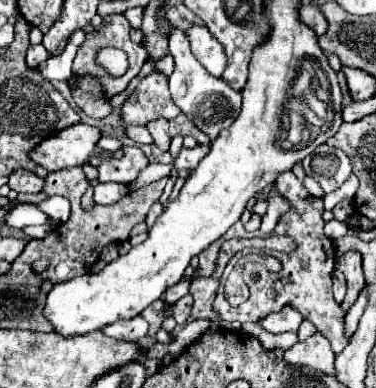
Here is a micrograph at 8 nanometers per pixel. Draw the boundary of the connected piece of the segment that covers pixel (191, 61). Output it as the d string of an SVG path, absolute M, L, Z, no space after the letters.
M176 29L170 33L170 55L174 57L174 73L168 77L168 89L172 95L174 105L194 121L194 125L204 131L210 141L218 137L218 133L234 123L234 117L240 113L240 91L234 91L230 85L226 85L222 79L212 77L190 53L190 43L184 35L184 31Z

